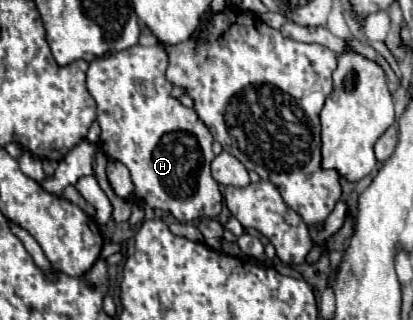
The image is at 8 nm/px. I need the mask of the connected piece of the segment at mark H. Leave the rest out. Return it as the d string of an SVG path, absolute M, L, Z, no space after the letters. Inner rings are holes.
M133 45L89 63L87 89L97 103L101 151L129 169L135 185L131 201L171 211L183 223L217 217L221 213L221 193L209 171L215 157L211 151L213 137L195 111L171 97L165 67L167 53L157 45Z

